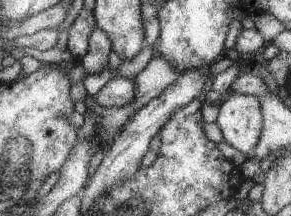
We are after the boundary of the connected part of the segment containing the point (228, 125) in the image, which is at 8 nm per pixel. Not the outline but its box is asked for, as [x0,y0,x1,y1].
[216,93,264,155]

